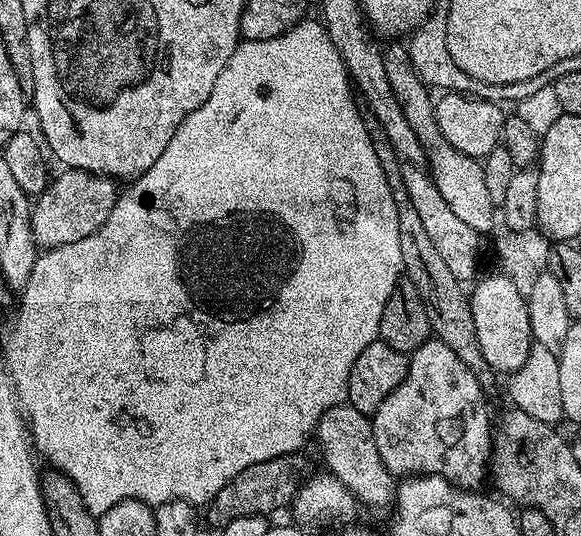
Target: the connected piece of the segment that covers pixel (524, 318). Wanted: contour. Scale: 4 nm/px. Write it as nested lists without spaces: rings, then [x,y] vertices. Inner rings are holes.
[[[495,272],[480,280],[481,278],[473,285],[474,292],[472,290],[469,295],[480,350],[486,362],[497,373],[511,374],[527,362],[530,347],[534,344],[527,299],[520,295],[514,282],[501,272]]]

